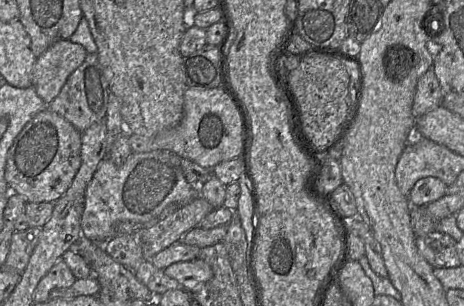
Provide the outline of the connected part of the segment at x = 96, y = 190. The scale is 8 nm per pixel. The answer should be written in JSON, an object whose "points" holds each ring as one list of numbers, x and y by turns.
{"points":[[168,150,132,153,122,165,116,165,108,156,101,162,85,192,81,217,82,235,95,243,105,244,116,234,116,225,122,221,150,224,167,207,184,206,200,196,198,187,185,178,182,158]]}

